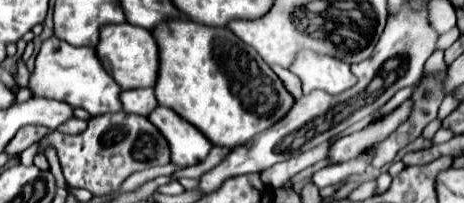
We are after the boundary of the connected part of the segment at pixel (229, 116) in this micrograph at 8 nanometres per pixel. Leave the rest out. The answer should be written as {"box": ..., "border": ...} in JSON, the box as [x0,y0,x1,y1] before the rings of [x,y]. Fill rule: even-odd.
{"box":[152,20,294,150],"border":[[[182,20],[182,24],[166,24],[166,28],[158,28],[158,32],[152,32],[154,38],[158,40],[158,46],[160,46],[160,54],[162,54],[162,64],[160,64],[160,76],[158,76],[158,84],[156,84],[156,100],[160,106],[166,106],[170,110],[174,110],[178,116],[182,116],[186,122],[194,124],[204,136],[208,136],[208,140],[214,144],[214,146],[224,146],[228,150],[234,150],[242,144],[248,144],[258,132],[274,126],[278,120],[282,120],[290,108],[294,106],[294,96],[284,88],[282,80],[272,72],[272,68],[262,60],[262,56],[248,44],[244,44],[238,36],[234,36],[228,28],[210,28],[210,26],[202,26],[198,22],[192,22],[192,20]]]}

